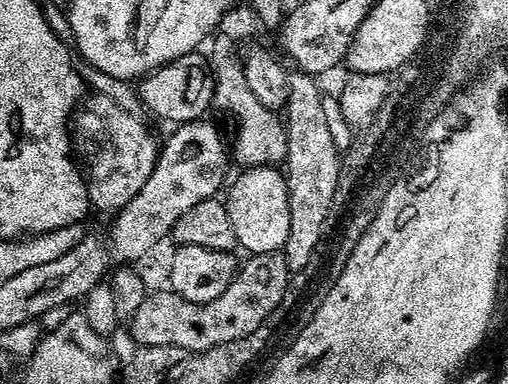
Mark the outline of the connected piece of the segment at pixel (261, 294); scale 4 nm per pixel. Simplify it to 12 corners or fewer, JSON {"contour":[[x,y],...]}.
{"contour":[[282,250],[250,254],[216,300],[147,293],[130,334],[204,353],[252,336],[280,306]]}

